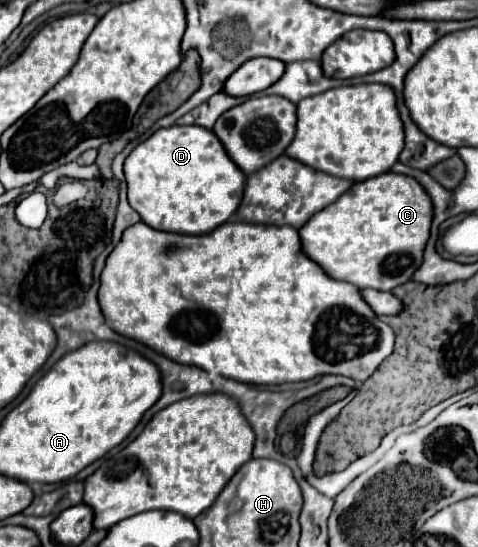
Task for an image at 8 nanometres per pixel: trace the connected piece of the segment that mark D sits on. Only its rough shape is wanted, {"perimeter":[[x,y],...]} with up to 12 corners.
{"perimeter":[[159,129],[125,161],[159,231],[229,221],[247,179],[211,129]]}

